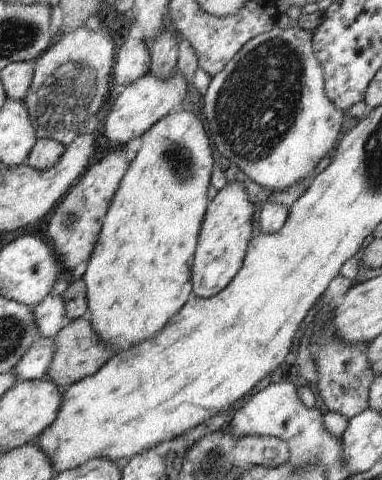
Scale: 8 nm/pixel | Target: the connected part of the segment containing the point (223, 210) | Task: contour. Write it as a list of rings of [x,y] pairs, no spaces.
[[[246,184],[226,185],[222,190],[216,193],[216,196],[209,201],[205,217],[197,238],[197,247],[195,250],[195,259],[192,263],[191,281],[193,292],[196,297],[207,299],[224,290],[243,265],[246,249],[252,239],[252,223],[254,218],[254,200],[248,200],[248,194],[244,190]]]

